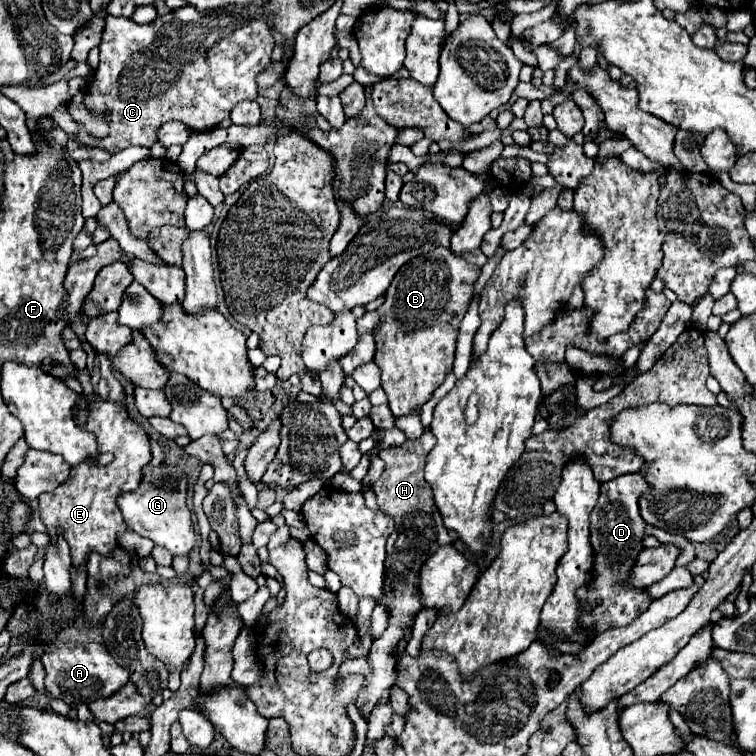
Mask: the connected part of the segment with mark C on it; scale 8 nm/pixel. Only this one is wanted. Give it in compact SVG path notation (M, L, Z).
M184 6L158 16L144 26L134 24L130 18L106 16L104 38L100 42L100 64L94 78L86 80L84 106L92 116L108 122L110 134L106 138L96 138L78 124L74 140L116 154L128 146L150 148L158 140L158 128L170 120L184 122L192 130L216 128L230 116L230 110L238 102L256 100L256 74L270 64L272 48L274 38L264 10L240 10L240 6L228 6L228 10L208 10L198 14L194 6Z

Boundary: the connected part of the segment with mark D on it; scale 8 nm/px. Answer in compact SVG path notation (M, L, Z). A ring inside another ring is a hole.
M640 472L624 474L610 482L602 484L600 498L596 510L592 512L592 544L596 550L596 586L592 586L592 594L588 594L588 602L592 602L592 622L596 622L596 632L604 632L614 626L626 626L634 618L638 618L650 604L650 598L644 590L624 590L618 582L626 580L636 554L642 550L644 536L644 520L640 516L640 494L648 492L650 486Z

